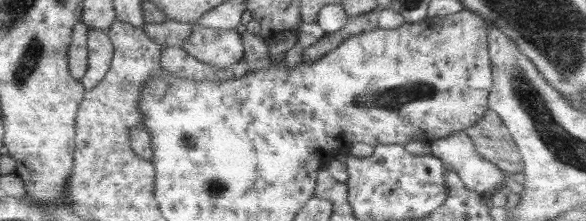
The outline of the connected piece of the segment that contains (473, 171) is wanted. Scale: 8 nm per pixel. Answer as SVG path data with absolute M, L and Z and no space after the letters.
M465 131L452 132L449 136L429 142L433 156L440 158L461 178L465 188L484 193L502 190L502 184L511 179L490 160L485 160L475 150L471 137Z

